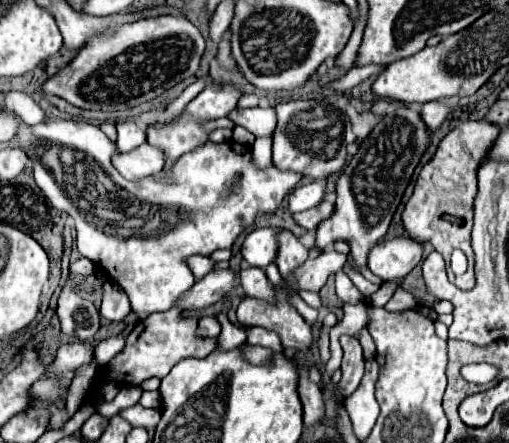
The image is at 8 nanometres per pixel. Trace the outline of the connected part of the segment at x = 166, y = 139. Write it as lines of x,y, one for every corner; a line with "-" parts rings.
178,117
178,121
174,125
150,127
146,133
148,133
148,143
150,145
156,145
156,147
166,151
168,159
166,159
164,169
170,169
182,153
192,151
194,147
206,143
206,137
208,137
210,131
214,131
218,127
234,129
235,126
228,117
218,119
218,121
208,121
208,123
202,123
202,125
198,125
194,121
188,121
184,117

